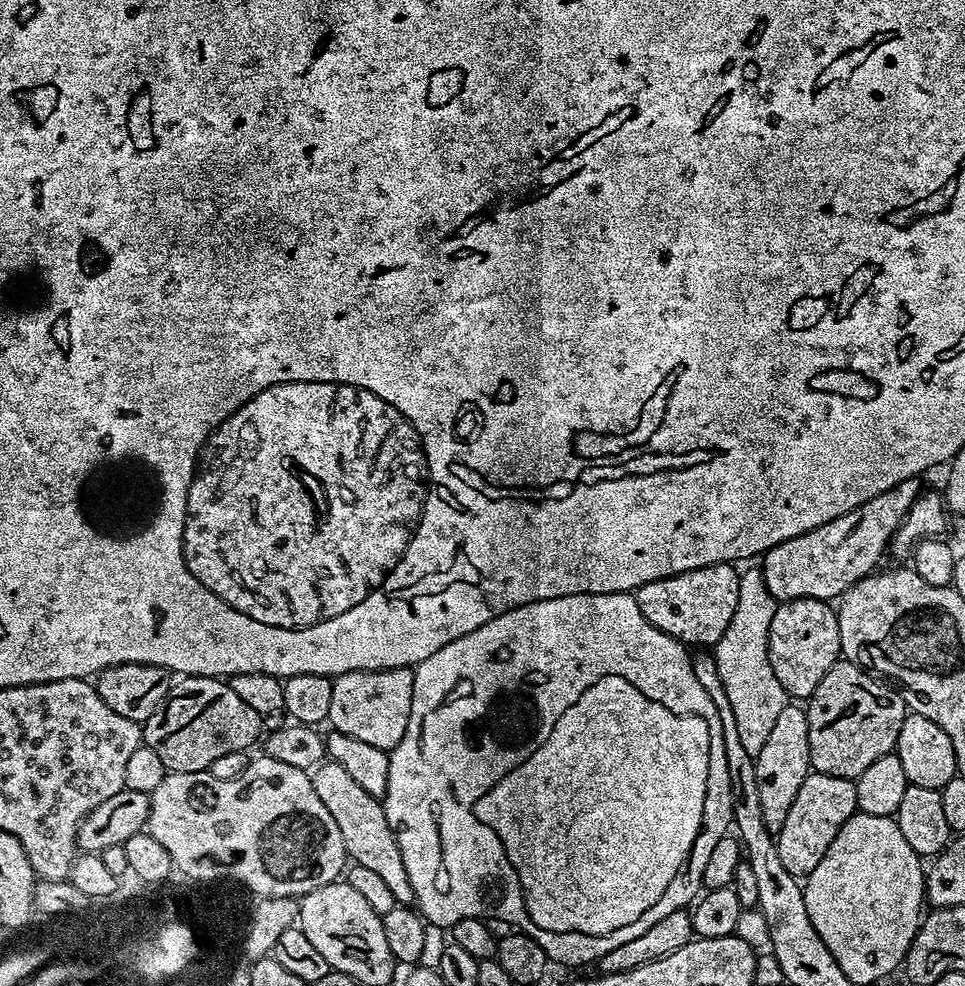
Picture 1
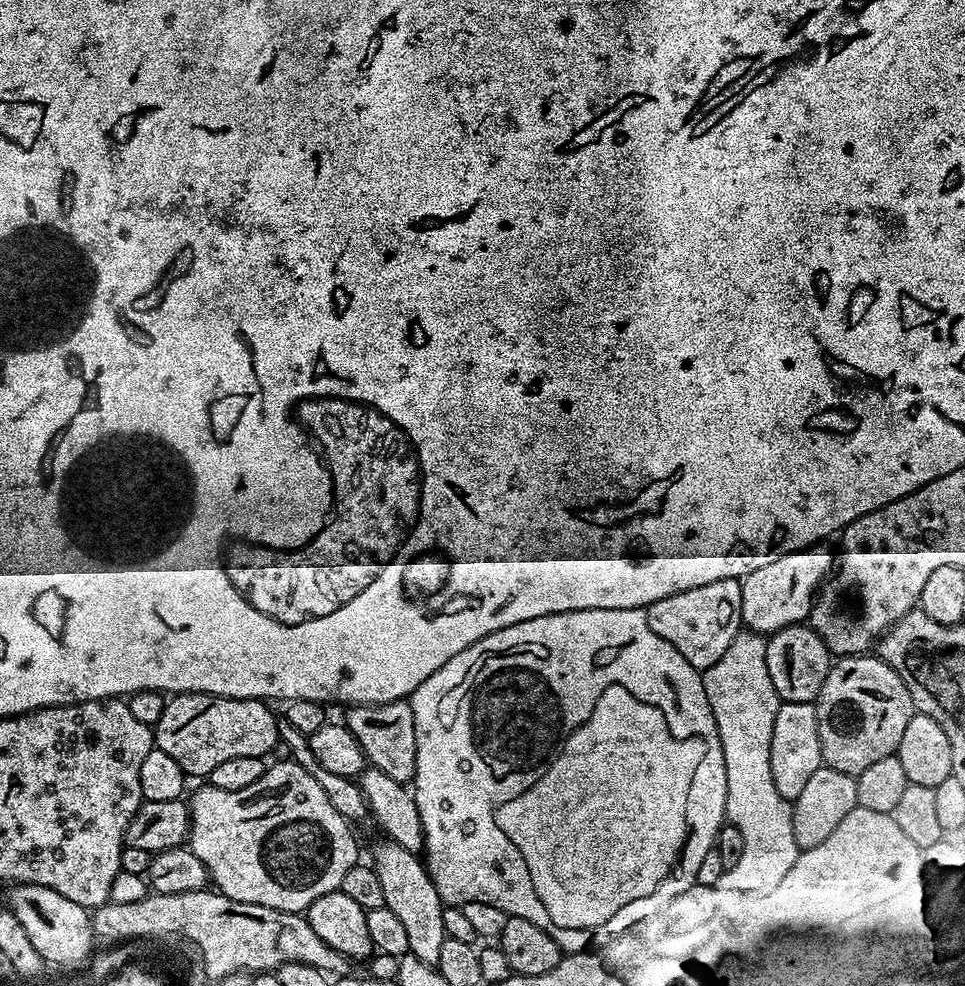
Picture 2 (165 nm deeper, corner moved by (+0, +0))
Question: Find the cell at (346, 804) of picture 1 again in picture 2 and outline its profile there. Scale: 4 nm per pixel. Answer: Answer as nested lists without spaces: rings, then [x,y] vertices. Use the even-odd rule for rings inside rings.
[[[380,838],[372,848],[370,863],[378,874],[378,883],[382,886],[384,907],[398,917],[406,930],[410,941],[409,953],[416,955],[426,964],[436,965],[438,950],[442,950],[445,937],[442,914],[446,905],[441,900],[432,877],[428,875],[425,861],[417,853],[398,846],[393,840]]]

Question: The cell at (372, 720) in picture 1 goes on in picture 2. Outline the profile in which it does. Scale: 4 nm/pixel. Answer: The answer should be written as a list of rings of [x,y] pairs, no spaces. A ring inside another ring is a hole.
[[[407,699],[381,704],[353,704],[347,709],[346,723],[350,734],[358,738],[365,761],[371,767],[383,770],[394,782],[411,785],[418,766],[418,738],[414,734],[414,710]]]

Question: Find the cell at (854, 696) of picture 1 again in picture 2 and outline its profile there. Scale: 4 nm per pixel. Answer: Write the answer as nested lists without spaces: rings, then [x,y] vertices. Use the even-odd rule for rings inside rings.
[[[876,654],[839,657],[826,674],[814,703],[823,765],[855,777],[879,759],[899,751],[903,731],[914,715],[906,682]]]

